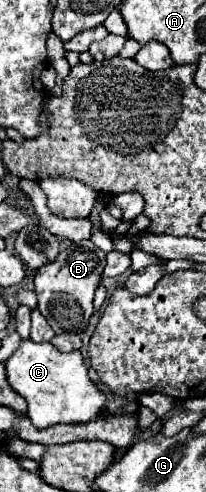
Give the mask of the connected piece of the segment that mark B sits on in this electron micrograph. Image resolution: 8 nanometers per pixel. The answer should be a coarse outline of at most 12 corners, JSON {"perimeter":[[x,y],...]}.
{"perimeter":[[90,239],[36,271],[38,309],[58,335],[94,313],[104,251]]}

